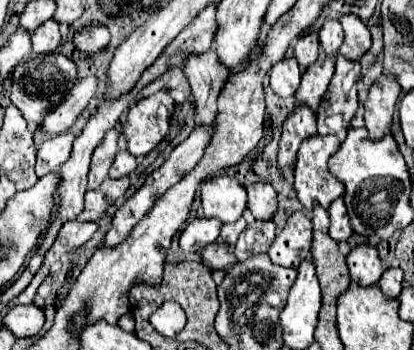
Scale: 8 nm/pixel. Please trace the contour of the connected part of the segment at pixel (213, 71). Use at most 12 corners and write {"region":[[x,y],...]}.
{"region":[[209,50],[189,56],[183,72],[193,90],[195,124],[213,124],[227,68]]}

